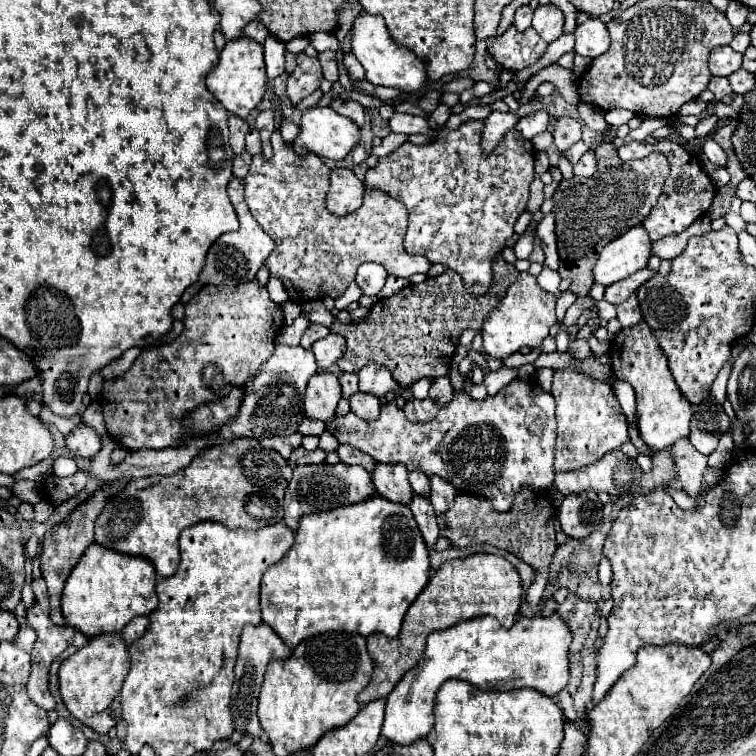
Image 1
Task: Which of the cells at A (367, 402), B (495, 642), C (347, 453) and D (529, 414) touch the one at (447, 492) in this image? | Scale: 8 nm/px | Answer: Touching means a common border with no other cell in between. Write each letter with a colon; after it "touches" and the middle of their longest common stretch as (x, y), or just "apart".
A: apart
B: apart
C: apart
D: touches (446, 479)

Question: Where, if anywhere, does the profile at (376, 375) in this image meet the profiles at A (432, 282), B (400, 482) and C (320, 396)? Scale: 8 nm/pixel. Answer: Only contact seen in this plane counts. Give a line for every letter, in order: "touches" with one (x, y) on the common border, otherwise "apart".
A: touches (386, 369)
B: apart
C: apart

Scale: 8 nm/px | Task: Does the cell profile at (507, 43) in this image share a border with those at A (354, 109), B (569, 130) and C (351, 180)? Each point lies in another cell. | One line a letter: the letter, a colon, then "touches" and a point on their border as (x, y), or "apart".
A: apart
B: apart
C: apart

